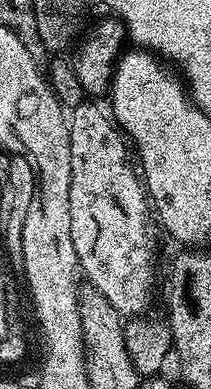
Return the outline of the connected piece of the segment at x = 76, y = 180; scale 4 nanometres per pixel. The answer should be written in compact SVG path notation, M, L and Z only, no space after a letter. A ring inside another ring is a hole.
M83 102L77 108L71 109L70 115L67 117L68 133L70 134L70 238L74 238L74 250L80 263L83 279L87 283L89 280L92 283L91 287L100 296L106 298L106 302L110 302L110 306L114 306L114 310L118 310L121 317L140 318L143 317L140 315L151 306L152 291L156 288L156 268L152 263L156 260L156 232L158 233L158 228L154 223L154 212L150 207L148 193L141 177L138 175L137 169L134 167L133 161L130 159L129 145L122 135L121 129L110 119L109 113L105 109L104 113L96 104L99 103Z

